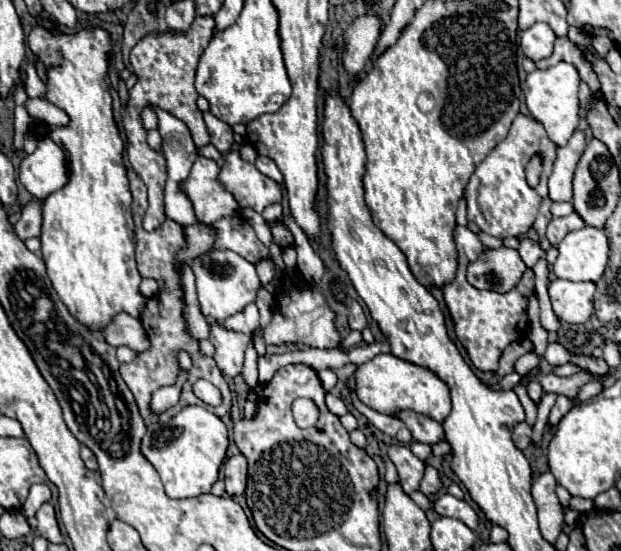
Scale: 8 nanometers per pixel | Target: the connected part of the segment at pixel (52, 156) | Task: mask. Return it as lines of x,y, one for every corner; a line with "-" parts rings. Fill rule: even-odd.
42,137
38,149
26,155
20,165
20,183
36,199
46,199
50,193
62,189
68,181
68,163
64,151
50,139

